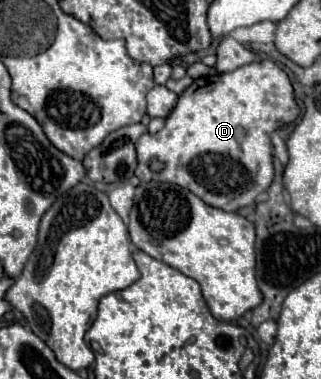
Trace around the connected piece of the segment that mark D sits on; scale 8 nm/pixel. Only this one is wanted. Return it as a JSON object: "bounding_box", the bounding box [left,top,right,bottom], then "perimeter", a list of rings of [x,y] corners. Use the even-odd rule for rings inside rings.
{"bounding_box":[136,59,300,211],"perimeter":[[[270,59],[242,65],[230,73],[214,73],[194,79],[194,83],[178,97],[178,103],[168,115],[164,129],[160,129],[158,133],[144,133],[138,139],[136,177],[142,183],[166,181],[180,185],[182,189],[198,195],[206,205],[218,207],[222,211],[238,211],[240,207],[248,207],[260,193],[268,189],[274,179],[270,133],[280,123],[294,121],[298,117],[298,111],[300,109],[294,103],[294,91],[288,75]],[[152,157],[158,157],[166,165],[162,173],[150,171],[148,163]]]}

